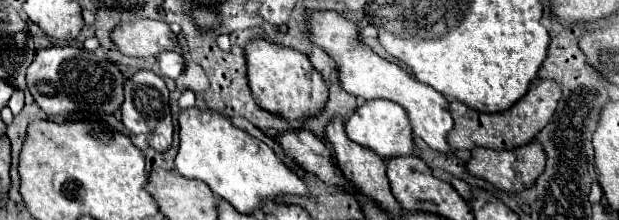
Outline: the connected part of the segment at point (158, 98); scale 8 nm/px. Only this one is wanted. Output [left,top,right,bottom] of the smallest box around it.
[120,70,172,152]

